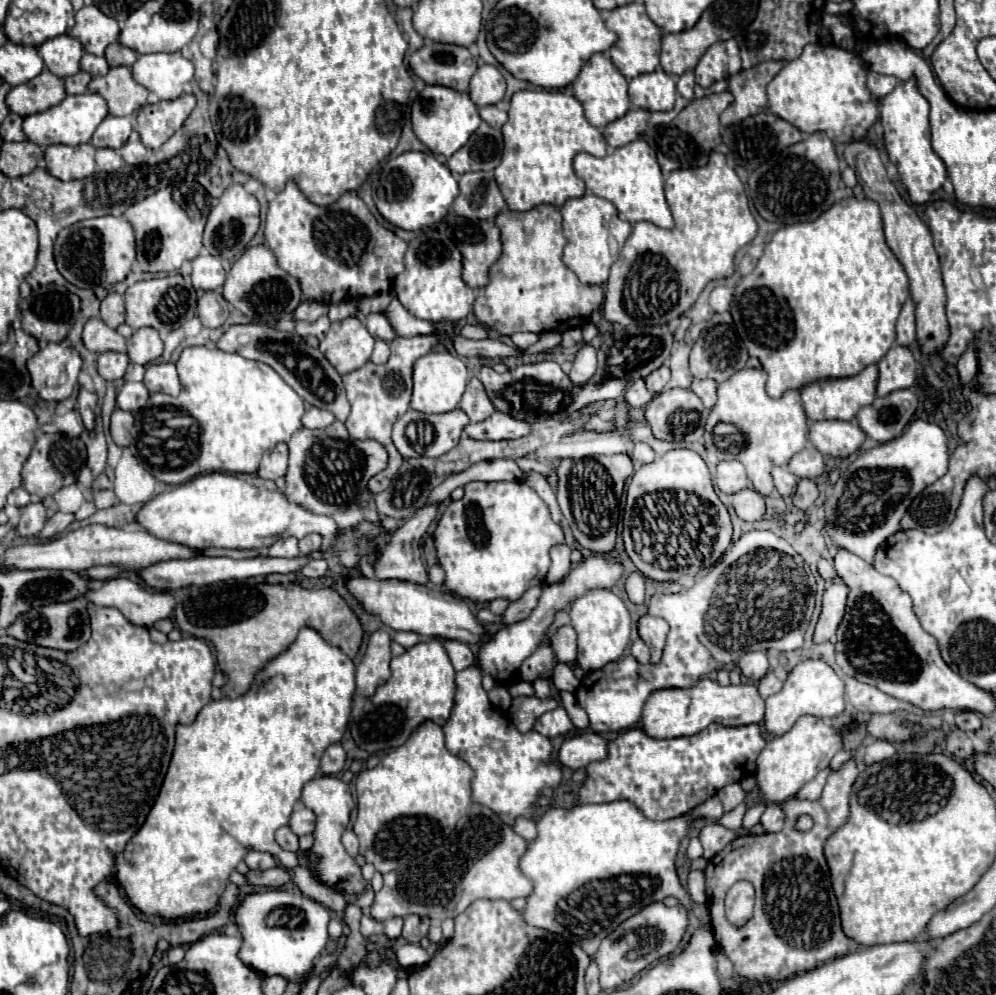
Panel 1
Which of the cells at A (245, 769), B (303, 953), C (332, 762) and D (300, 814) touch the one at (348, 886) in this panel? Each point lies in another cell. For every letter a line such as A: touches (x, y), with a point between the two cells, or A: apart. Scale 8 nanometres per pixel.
A: touches (329, 886)
B: apart
C: touches (329, 774)
D: touches (313, 811)

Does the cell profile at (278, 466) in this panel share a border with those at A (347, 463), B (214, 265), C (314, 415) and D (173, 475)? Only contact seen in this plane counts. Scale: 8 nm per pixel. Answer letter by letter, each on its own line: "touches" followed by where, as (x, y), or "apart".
A: touches (288, 459)
B: apart
C: apart
D: touches (266, 452)

